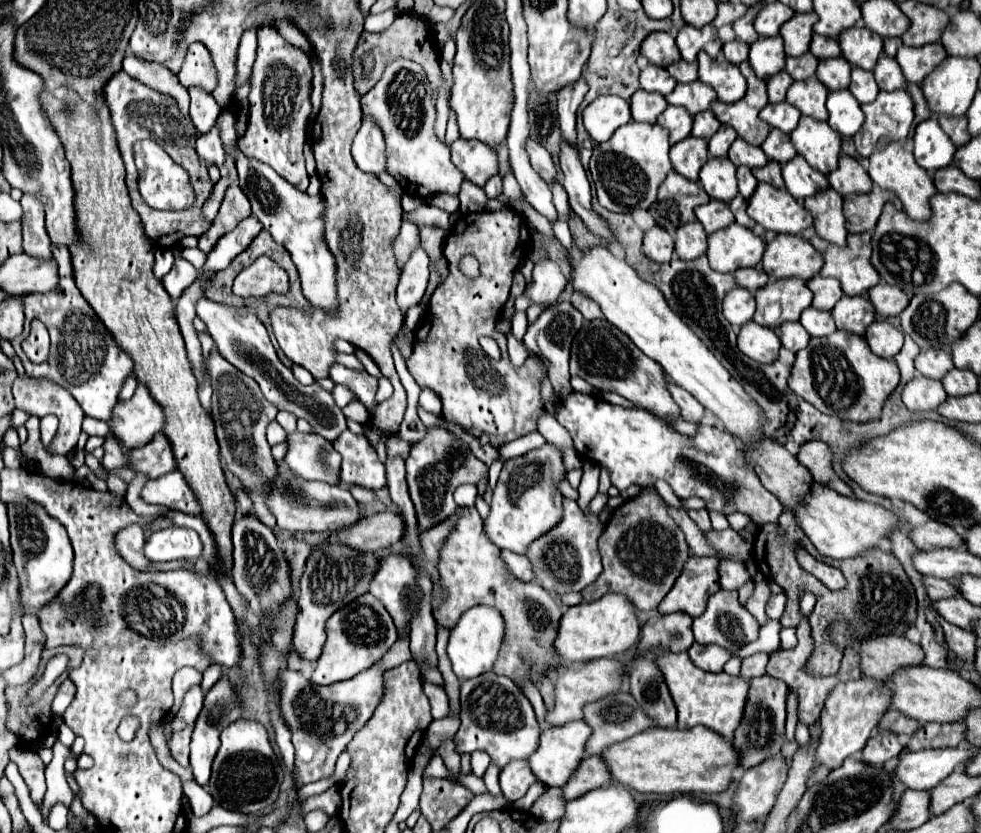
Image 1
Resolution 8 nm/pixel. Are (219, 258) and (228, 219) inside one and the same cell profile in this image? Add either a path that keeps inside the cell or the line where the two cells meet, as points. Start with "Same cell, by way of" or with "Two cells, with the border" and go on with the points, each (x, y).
Two cells, with the border (207, 254), (213, 250), (218, 239), (221, 239), (224, 233), (232, 231), (246, 217), (252, 215)

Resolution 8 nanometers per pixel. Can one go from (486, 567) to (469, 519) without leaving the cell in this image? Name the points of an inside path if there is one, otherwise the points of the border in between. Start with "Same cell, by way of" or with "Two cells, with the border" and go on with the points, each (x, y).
Same cell, by way of (472, 547)

